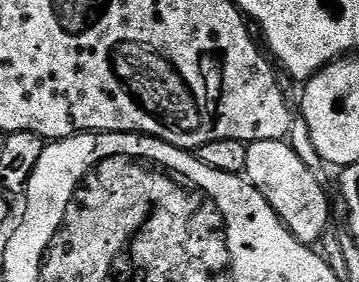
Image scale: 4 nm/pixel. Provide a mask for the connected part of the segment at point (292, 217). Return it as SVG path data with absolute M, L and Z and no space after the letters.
M258 140L247 145L246 179L273 206L285 227L302 244L312 246L318 245L331 220L331 204L322 182L315 177L315 170L294 153L287 140Z

